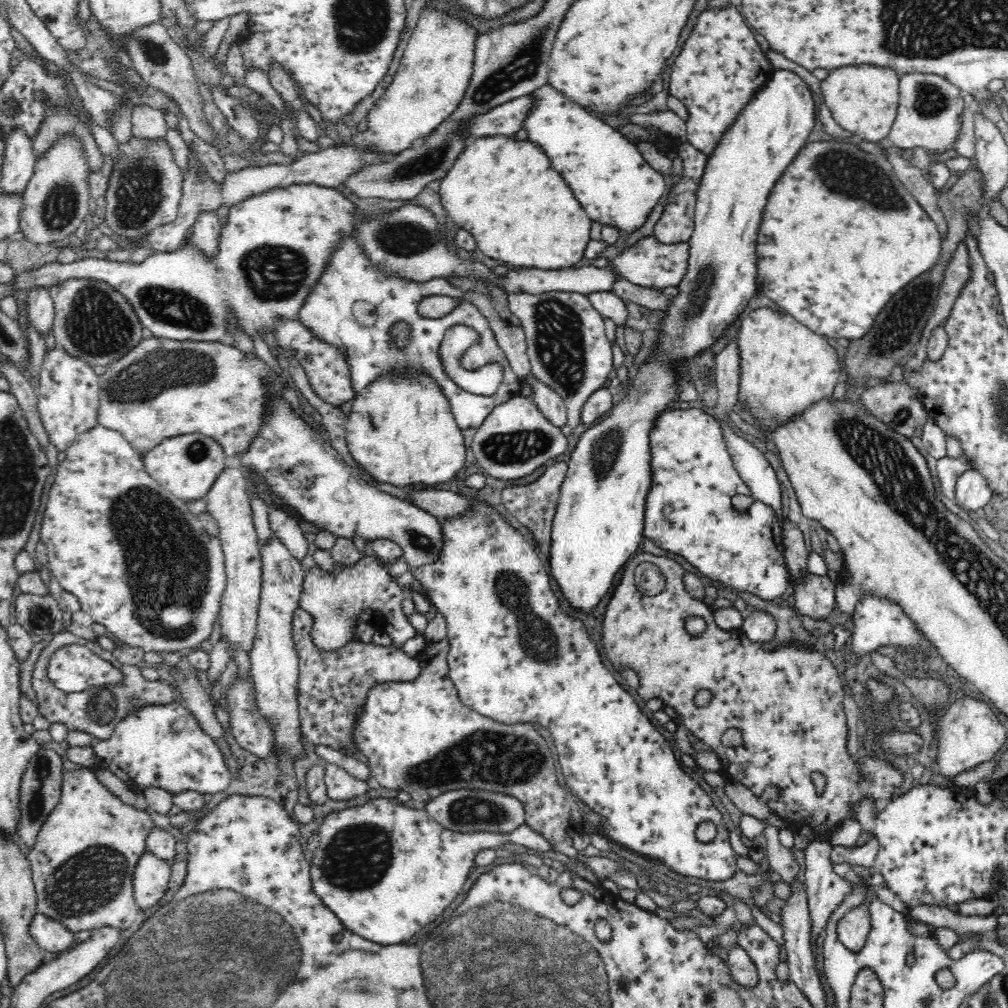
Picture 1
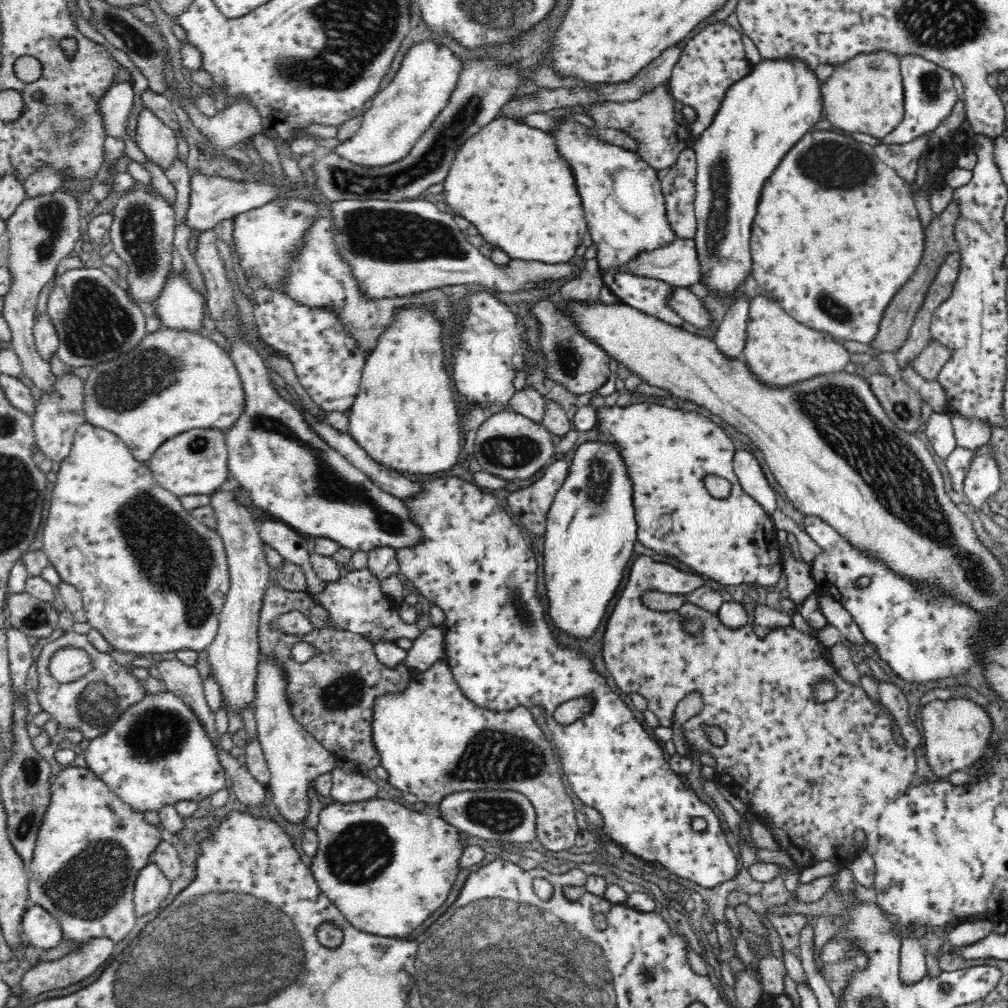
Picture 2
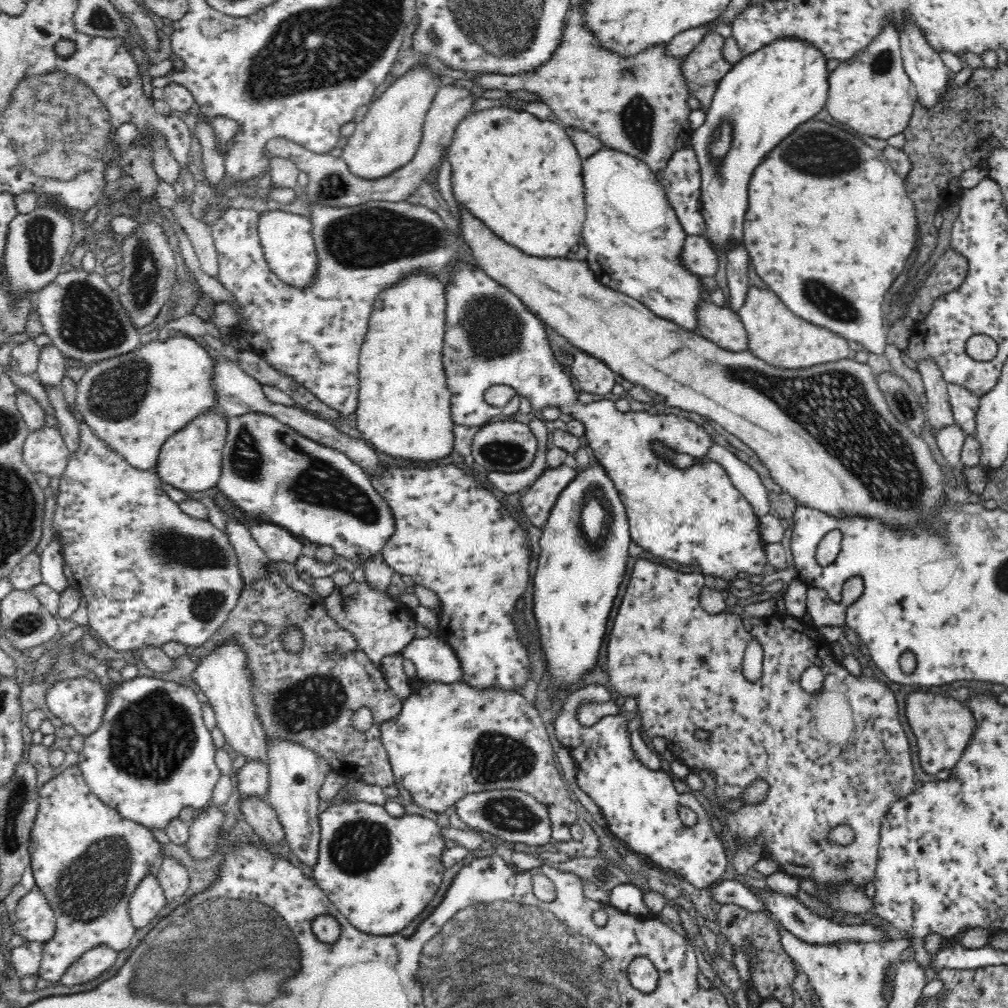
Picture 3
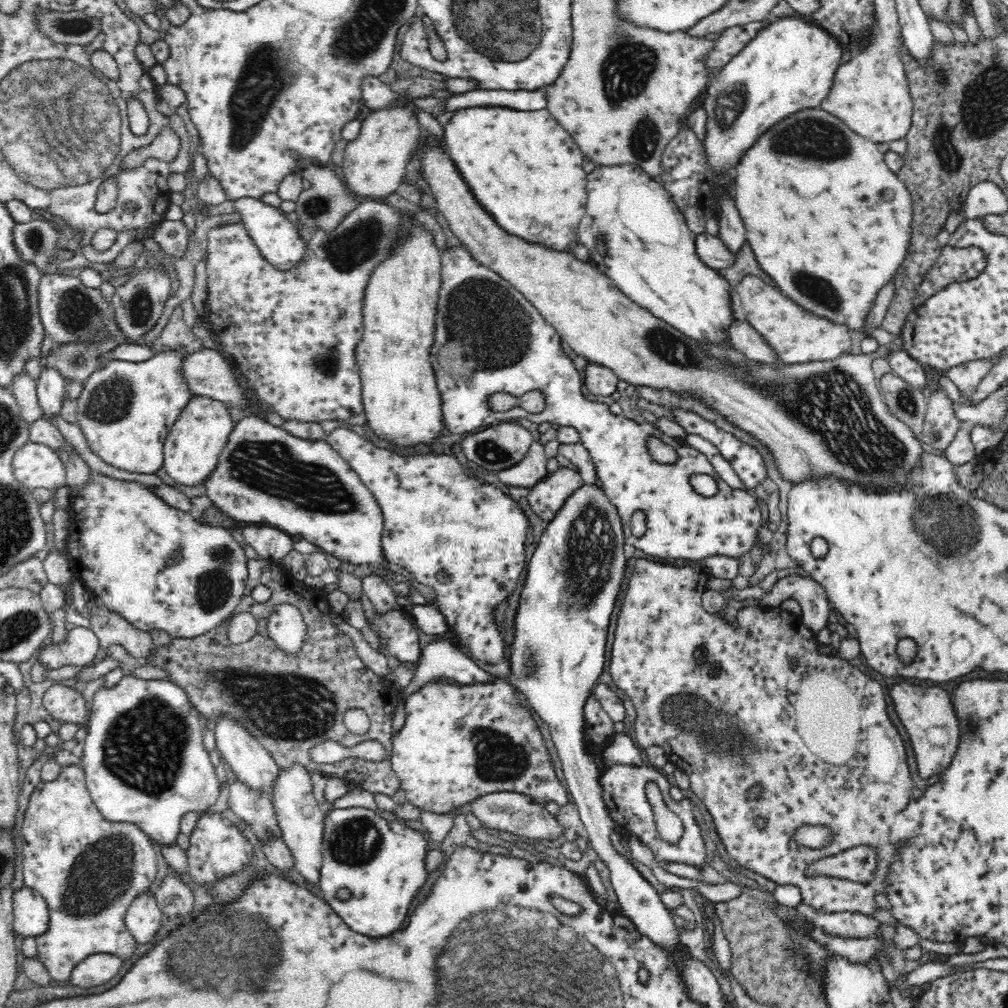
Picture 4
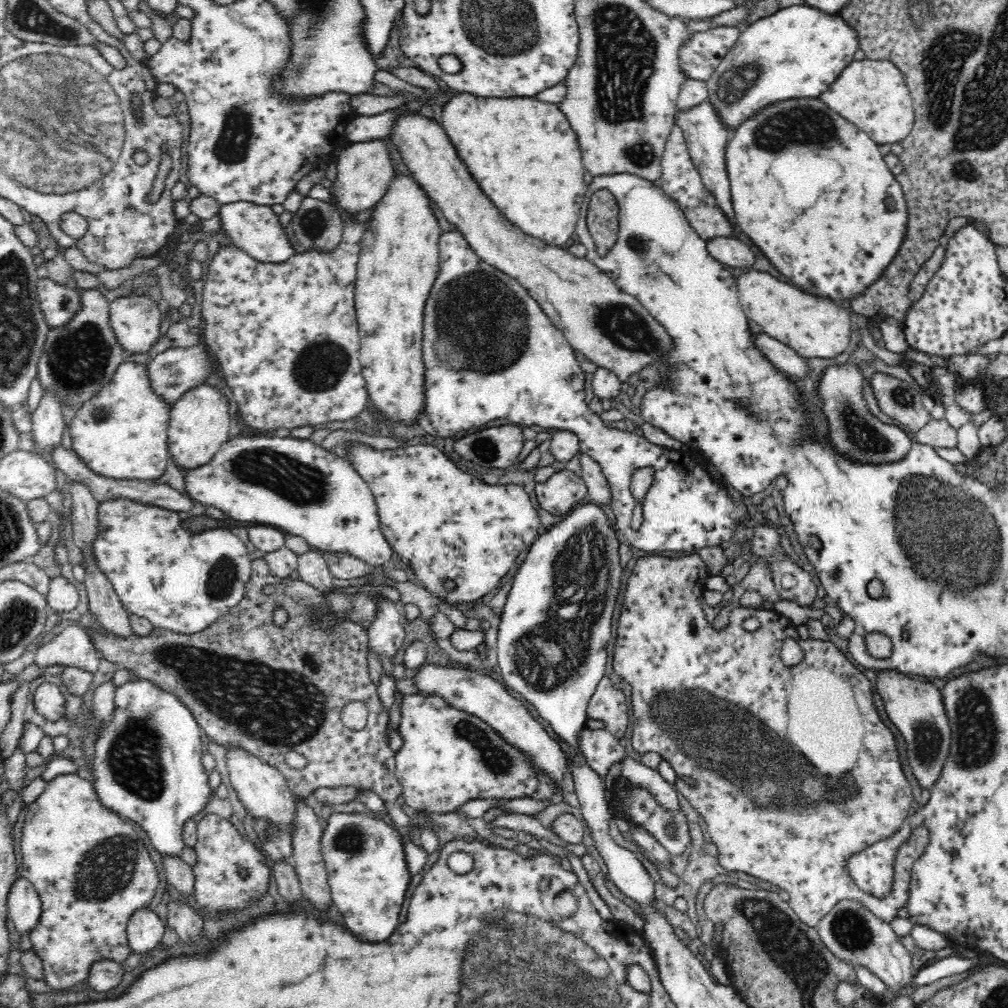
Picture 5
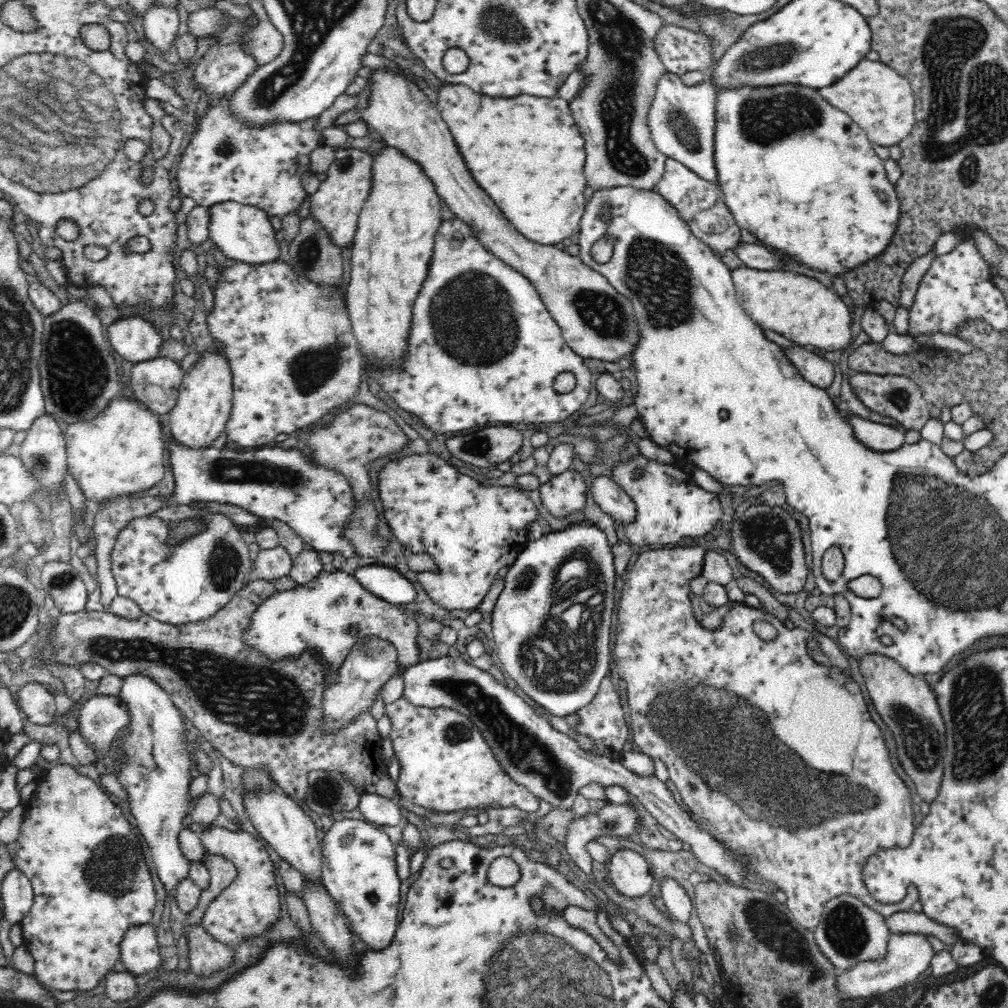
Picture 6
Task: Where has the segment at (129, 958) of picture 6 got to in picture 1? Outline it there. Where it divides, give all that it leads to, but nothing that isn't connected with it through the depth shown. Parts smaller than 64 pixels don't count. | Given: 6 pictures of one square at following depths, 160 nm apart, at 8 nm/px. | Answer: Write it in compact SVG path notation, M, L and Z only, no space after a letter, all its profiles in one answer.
M144 852L133 874L133 897L139 909L146 910L158 902L168 887L172 864L168 860Z

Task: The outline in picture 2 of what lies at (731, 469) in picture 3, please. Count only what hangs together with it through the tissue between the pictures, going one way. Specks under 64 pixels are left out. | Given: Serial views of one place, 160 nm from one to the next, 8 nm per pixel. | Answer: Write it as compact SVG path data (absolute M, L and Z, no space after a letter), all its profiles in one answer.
M738 450L733 458L733 467L744 491L771 515L779 507L776 492L770 487L766 474L754 453Z

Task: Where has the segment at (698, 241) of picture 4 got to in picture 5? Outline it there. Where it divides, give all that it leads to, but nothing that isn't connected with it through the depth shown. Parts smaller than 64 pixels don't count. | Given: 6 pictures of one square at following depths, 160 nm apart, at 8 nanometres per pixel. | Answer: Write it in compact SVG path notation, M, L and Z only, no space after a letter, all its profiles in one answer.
M719 236L706 240L706 250L710 256L724 266L741 268L754 264L754 254L748 245L736 236Z

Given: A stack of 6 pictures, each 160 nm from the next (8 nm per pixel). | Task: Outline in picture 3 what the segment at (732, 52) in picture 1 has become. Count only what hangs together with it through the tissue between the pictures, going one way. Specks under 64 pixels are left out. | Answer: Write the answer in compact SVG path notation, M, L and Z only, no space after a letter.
M710 29L679 64L689 96L700 102L701 110L710 110L722 78L734 68L725 57L726 39Z

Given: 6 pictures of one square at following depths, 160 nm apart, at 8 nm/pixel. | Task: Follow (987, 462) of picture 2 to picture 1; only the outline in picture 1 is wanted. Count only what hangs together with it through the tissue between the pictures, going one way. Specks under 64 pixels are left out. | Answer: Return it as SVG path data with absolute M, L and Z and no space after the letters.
M970 469L958 476L957 483L954 485L954 499L952 500L956 513L980 510L980 508L986 507L992 498L985 479L976 471Z

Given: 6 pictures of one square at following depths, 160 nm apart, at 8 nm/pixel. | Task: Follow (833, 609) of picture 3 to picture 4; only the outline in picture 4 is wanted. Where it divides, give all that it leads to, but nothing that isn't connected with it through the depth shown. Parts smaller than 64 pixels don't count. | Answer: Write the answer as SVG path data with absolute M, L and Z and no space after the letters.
M791 574L777 580L756 606L763 611L780 608L782 601L787 598L795 598L802 605L803 623L814 634L826 628L832 614L828 595L820 584L808 577Z

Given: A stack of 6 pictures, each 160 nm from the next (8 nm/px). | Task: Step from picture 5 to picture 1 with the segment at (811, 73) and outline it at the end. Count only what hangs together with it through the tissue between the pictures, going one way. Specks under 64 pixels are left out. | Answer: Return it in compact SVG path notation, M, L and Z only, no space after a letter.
M777 69L766 86L750 101L745 111L738 116L718 148L709 155L699 187L696 190L694 228L689 238L687 271L678 283L678 294L662 309L664 316L658 320L658 336L650 348L648 358L638 366L634 378L625 388L624 396L614 404L611 411L580 436L572 451L561 498L552 527L552 542L549 552L551 574L558 583L566 602L574 610L590 610L611 587L614 575L632 558L642 540L650 490L653 486L653 465L651 436L657 427L657 420L680 398L682 380L686 368L708 352L730 326L736 324L740 314L748 308L752 296L757 292L757 242L766 204L774 184L782 178L795 156L807 143L808 134L814 126L814 101L809 86L793 71Z

